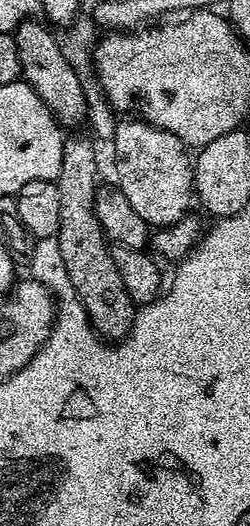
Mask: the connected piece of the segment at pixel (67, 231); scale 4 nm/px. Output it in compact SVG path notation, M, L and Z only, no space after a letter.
M70 135L65 138L63 159L56 181L59 188L59 228L55 237L71 286L75 288L93 330L102 339L117 342L128 335L133 327L137 306L126 292L124 280L112 260L110 245L102 232L98 217L95 216L94 196L99 182L96 182L94 141L89 136L88 138Z

